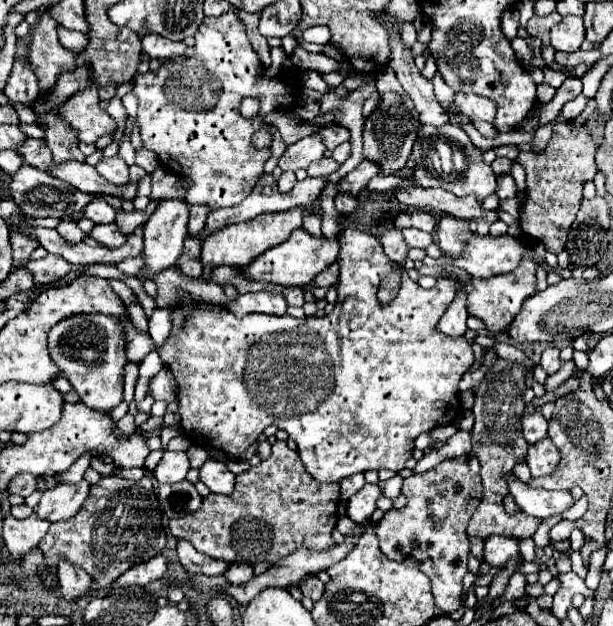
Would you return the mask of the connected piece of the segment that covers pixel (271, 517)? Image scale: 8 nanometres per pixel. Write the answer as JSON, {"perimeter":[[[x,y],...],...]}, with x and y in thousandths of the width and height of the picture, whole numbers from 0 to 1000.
{"perimeter":[[[450,704],[437,733],[385,759],[378,791],[343,788],[330,800],[330,813],[277,832],[277,848],[290,861],[307,861],[326,883],[365,893],[408,899],[454,899],[483,877],[529,880],[545,871],[542,845],[551,832],[551,772],[519,772],[496,749],[489,727],[467,704]]]}

